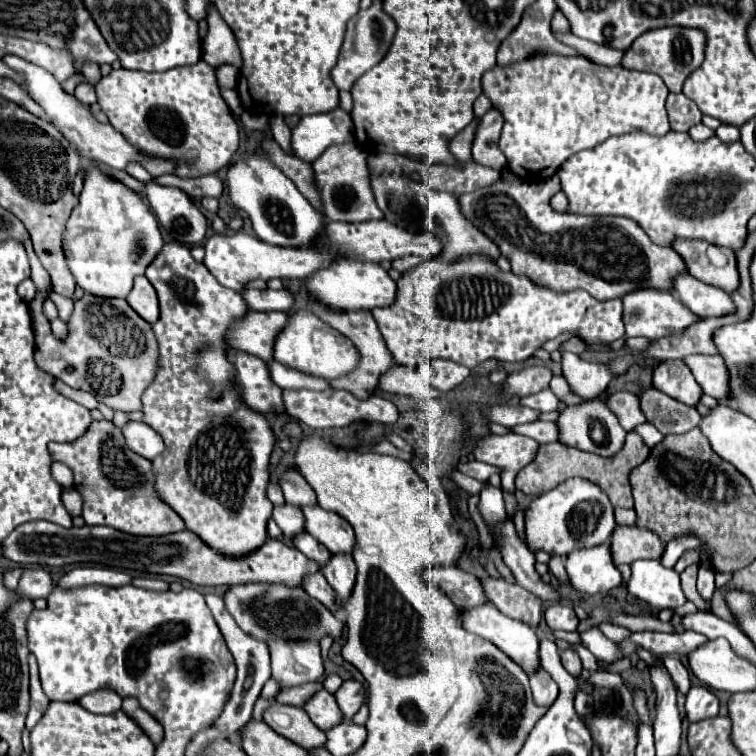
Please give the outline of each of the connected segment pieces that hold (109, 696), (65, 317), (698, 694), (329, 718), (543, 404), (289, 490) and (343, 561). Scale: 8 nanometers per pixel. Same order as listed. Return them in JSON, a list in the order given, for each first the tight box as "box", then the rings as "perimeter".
[{"box":[79,689,122,715],"perimeter":[[[100,689],[83,696],[79,704],[92,713],[108,715],[121,709],[122,698],[111,689]]]},{"box":[49,293,73,321],"perimeter":[[[53,293],[49,299],[55,301],[55,305],[57,305],[57,309],[59,309],[59,319],[61,319],[61,321],[69,321],[69,317],[71,317],[71,313],[73,313],[73,299],[65,299],[65,297],[57,295],[57,293]]]},{"box":[685,687,719,723],"perimeter":[[[691,687],[685,695],[685,711],[691,723],[715,717],[719,713],[719,699],[707,687]]]},{"box":[303,689,345,731],"perimeter":[[[321,689],[321,693],[313,695],[313,699],[309,699],[309,703],[305,703],[303,707],[307,711],[307,715],[311,717],[311,721],[321,729],[321,731],[329,731],[333,729],[335,725],[343,723],[345,717],[341,715],[341,709],[335,701],[335,697]]]},{"box":[521,389,559,411],"perimeter":[[[547,389],[535,393],[535,395],[529,395],[525,399],[521,399],[521,405],[527,405],[531,409],[537,409],[537,411],[557,411],[559,409],[559,399],[557,397],[547,397]]]},{"box":[281,469,317,509],"perimeter":[[[289,469],[281,479],[281,491],[285,495],[285,501],[289,505],[295,505],[299,509],[307,505],[317,505],[317,495],[313,487],[303,479],[303,475],[295,469]]]},{"box":[323,555,355,611],"perimeter":[[[333,555],[329,563],[323,567],[323,575],[327,583],[337,593],[337,607],[343,611],[345,603],[351,597],[351,591],[355,587],[355,561],[351,555]]]}]

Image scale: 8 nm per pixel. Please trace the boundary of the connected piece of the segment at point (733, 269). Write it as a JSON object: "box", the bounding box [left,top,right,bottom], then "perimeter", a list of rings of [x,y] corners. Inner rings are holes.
{"box":[673,239,739,291],"perimeter":[[[677,239],[673,249],[685,259],[687,271],[709,285],[721,287],[723,291],[737,291],[739,287],[739,271],[737,257],[727,247],[709,245],[705,241],[683,241]]]}

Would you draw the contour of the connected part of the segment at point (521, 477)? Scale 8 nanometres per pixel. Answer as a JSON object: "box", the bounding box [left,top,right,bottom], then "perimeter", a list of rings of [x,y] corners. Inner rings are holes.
{"box":[517,433,651,509],"perimeter":[[[629,433],[625,447],[613,455],[613,457],[601,457],[601,455],[593,455],[563,443],[549,443],[549,445],[541,445],[537,457],[523,467],[517,473],[517,489],[527,493],[527,495],[543,495],[547,491],[551,491],[553,487],[557,487],[561,481],[569,479],[569,477],[585,477],[585,479],[593,479],[597,485],[605,487],[609,499],[613,499],[615,507],[623,507],[623,509],[633,509],[633,491],[631,491],[631,483],[629,483],[629,475],[635,467],[639,467],[651,453],[651,447],[647,447],[643,443],[643,439],[637,433]]]}

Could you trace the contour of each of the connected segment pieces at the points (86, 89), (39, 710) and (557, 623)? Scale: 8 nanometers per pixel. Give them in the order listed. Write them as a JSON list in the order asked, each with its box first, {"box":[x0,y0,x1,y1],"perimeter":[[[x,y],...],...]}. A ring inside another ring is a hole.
[{"box":[75,83,97,105],"perimeter":[[[79,83],[79,85],[75,87],[75,95],[77,95],[77,99],[81,99],[85,105],[91,105],[91,103],[97,101],[95,89],[93,89],[93,85],[89,85],[89,83]]]},{"box":[27,655,49,731],"perimeter":[[[29,655],[28,665],[31,667],[31,709],[27,714],[27,729],[31,731],[37,721],[43,717],[43,713],[49,707],[49,699],[41,689],[41,681],[39,681],[39,669],[37,669],[37,659],[35,655]]]},{"box":[545,605,579,631],"perimeter":[[[551,605],[545,611],[545,621],[553,631],[577,631],[579,627],[579,619],[571,605]]]}]

